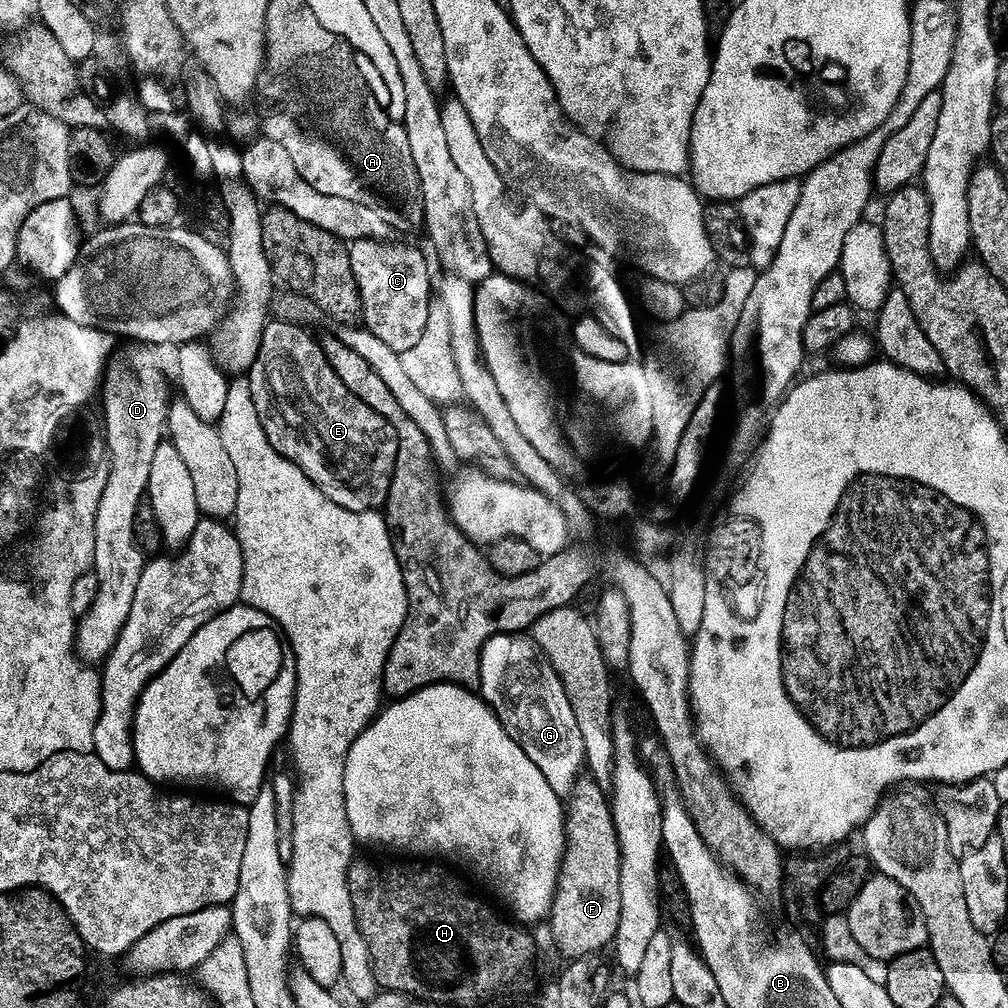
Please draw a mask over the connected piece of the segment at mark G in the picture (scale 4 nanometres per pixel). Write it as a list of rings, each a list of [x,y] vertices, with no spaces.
[[[501,632],[499,636],[491,636],[480,655],[478,692],[500,719],[506,734],[542,770],[546,782],[550,782],[557,794],[563,793],[563,788],[565,791],[570,784],[564,775],[585,767],[582,730],[578,730],[572,703],[566,698],[554,666],[540,653],[540,647],[524,634]]]

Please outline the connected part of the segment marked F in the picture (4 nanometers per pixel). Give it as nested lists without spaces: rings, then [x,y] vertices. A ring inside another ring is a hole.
[[[591,778],[571,785],[572,797],[566,800],[564,813],[564,849],[560,858],[560,873],[556,876],[556,892],[552,896],[552,908],[548,911],[546,925],[552,931],[552,940],[564,958],[590,956],[599,953],[613,943],[618,928],[619,910],[619,840],[609,809],[606,792]]]

